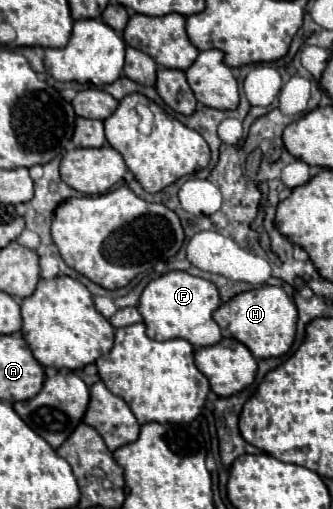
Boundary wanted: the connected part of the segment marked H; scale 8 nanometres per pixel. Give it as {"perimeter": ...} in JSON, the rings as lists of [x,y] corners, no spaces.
{"perimeter":[[[262,286],[258,290],[242,292],[226,304],[222,304],[214,312],[214,320],[232,338],[238,338],[238,342],[242,342],[256,358],[272,358],[284,356],[290,350],[296,336],[298,310],[282,288]]]}

